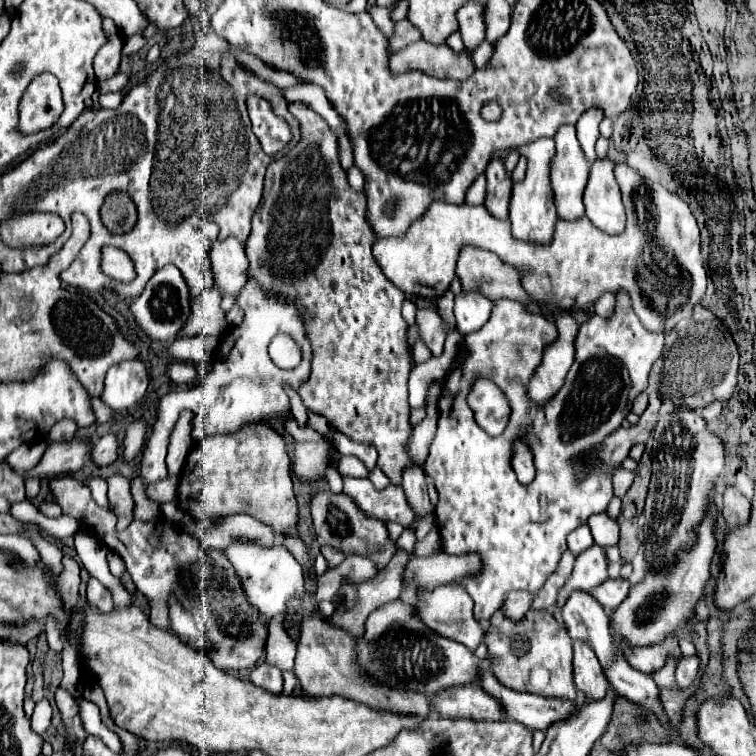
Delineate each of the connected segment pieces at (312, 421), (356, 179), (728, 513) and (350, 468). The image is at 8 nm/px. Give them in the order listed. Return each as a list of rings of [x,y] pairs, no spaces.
[[[308,413],[308,425],[312,429],[316,429],[320,435],[326,435],[326,437],[332,437],[332,429],[328,425],[328,421],[322,417],[322,415],[316,415],[316,413]]]
[[[350,167],[346,175],[348,175],[348,183],[352,185],[352,189],[354,189],[354,191],[362,191],[362,185],[364,185],[364,177],[362,177],[360,169],[358,169],[358,167]]]
[[[726,487],[724,491],[724,505],[722,505],[722,517],[730,529],[742,525],[748,521],[750,515],[750,501],[736,489]]]
[[[342,457],[340,461],[338,461],[338,473],[344,477],[344,475],[348,475],[348,477],[368,477],[368,469],[362,465],[362,461],[358,461],[356,457]]]

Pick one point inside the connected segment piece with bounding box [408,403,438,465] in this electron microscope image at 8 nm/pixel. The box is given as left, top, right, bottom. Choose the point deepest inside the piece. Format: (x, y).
(422, 434)

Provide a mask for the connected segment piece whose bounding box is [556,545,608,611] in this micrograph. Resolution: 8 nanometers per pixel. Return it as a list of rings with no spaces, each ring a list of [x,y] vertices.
[[[592,545],[590,549],[582,551],[576,557],[574,569],[566,581],[566,585],[558,591],[558,601],[556,601],[556,609],[562,609],[562,603],[568,601],[572,591],[586,591],[590,593],[594,587],[598,587],[602,581],[608,579],[608,571],[606,571],[606,553],[600,545]]]

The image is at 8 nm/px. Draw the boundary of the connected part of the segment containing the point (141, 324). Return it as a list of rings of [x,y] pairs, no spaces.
[[[166,265],[154,273],[154,277],[146,283],[140,297],[136,297],[130,305],[130,313],[134,317],[134,323],[138,329],[142,329],[150,339],[158,339],[162,343],[176,341],[178,331],[182,329],[184,321],[188,319],[192,307],[190,307],[190,295],[188,285],[182,277],[182,273],[174,265]]]

